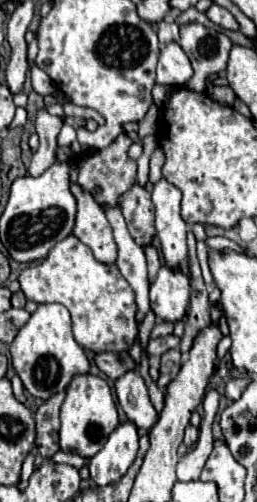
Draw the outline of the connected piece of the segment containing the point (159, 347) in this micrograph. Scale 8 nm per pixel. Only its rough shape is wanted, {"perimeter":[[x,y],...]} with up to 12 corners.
{"perimeter":[[170,334],[146,344],[148,356],[162,356],[178,348],[180,338]]}

